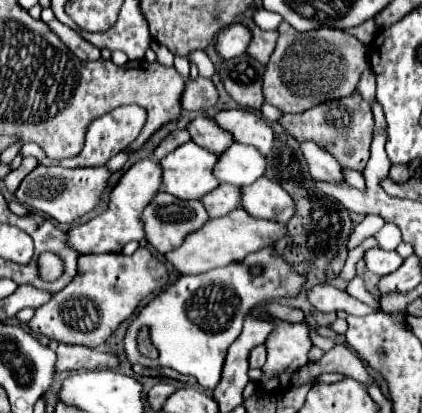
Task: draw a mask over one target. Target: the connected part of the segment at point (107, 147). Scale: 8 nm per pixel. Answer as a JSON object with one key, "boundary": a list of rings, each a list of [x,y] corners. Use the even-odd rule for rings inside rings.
{"boundary":[[[121,106],[121,108],[115,108],[111,112],[107,112],[105,116],[101,118],[95,118],[89,126],[87,126],[87,132],[85,132],[85,146],[83,150],[77,154],[77,156],[71,156],[71,158],[65,158],[65,160],[51,160],[45,156],[45,152],[37,146],[37,144],[25,144],[21,148],[21,154],[23,156],[35,156],[39,160],[39,164],[43,166],[53,166],[53,164],[59,164],[59,166],[65,166],[65,168],[77,168],[77,166],[105,166],[117,152],[125,150],[131,142],[135,142],[135,138],[141,134],[143,126],[145,126],[145,120],[147,120],[147,112],[141,108],[141,106]]]}

